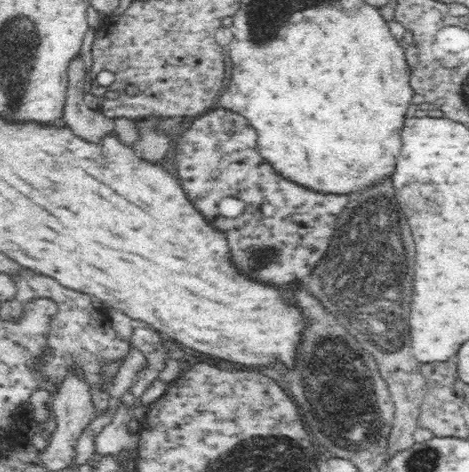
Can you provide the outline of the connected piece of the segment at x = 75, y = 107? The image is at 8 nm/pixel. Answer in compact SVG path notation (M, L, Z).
M77 54L68 68L68 90L66 104L62 111L63 120L75 136L89 142L101 142L114 131L113 119L107 118L101 110L85 106L84 88L86 69L80 54Z

